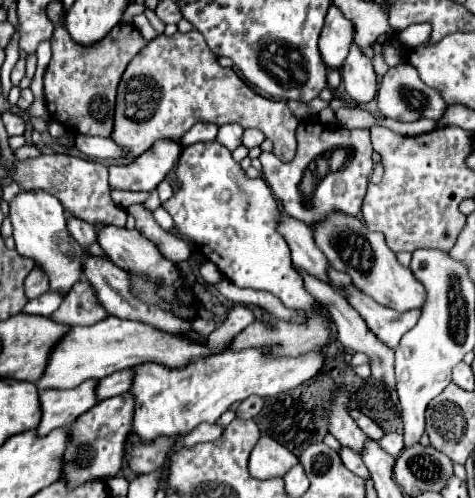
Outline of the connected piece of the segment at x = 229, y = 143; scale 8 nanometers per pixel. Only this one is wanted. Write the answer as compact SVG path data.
M229 123L229 125L221 125L219 133L217 133L217 141L221 145L225 145L229 151L235 151L241 145L241 135L243 135L243 127Z

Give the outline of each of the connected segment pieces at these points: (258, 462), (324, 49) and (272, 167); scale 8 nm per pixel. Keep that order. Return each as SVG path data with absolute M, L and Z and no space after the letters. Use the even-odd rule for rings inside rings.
M263 435L255 449L251 451L249 457L249 473L255 479L271 479L271 477L283 477L283 473L289 471L289 467L297 465L297 457L285 449L283 445L279 445L277 441L273 441L271 437Z
M331 5L319 37L319 51L329 69L343 65L353 45L353 35L355 35L353 23L341 13L337 5Z
M303 119L297 127L297 155L291 163L279 161L273 153L261 153L259 161L263 165L263 177L273 195L277 195L281 209L313 229L315 223L327 219L333 211L353 217L361 213L361 201L373 169L371 153L369 129L323 127L319 121ZM343 179L351 189L343 189Z

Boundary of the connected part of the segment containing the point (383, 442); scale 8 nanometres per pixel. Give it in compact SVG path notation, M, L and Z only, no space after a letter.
M385 433L377 443L381 445L381 449L389 451L393 457L397 457L403 451L403 435L399 433Z

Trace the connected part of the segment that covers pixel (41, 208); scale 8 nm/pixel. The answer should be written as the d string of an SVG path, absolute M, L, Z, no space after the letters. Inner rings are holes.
M21 191L9 207L17 253L35 261L35 265L49 277L49 291L61 293L65 297L71 287L83 277L83 249L67 231L67 217L63 205L49 193Z

